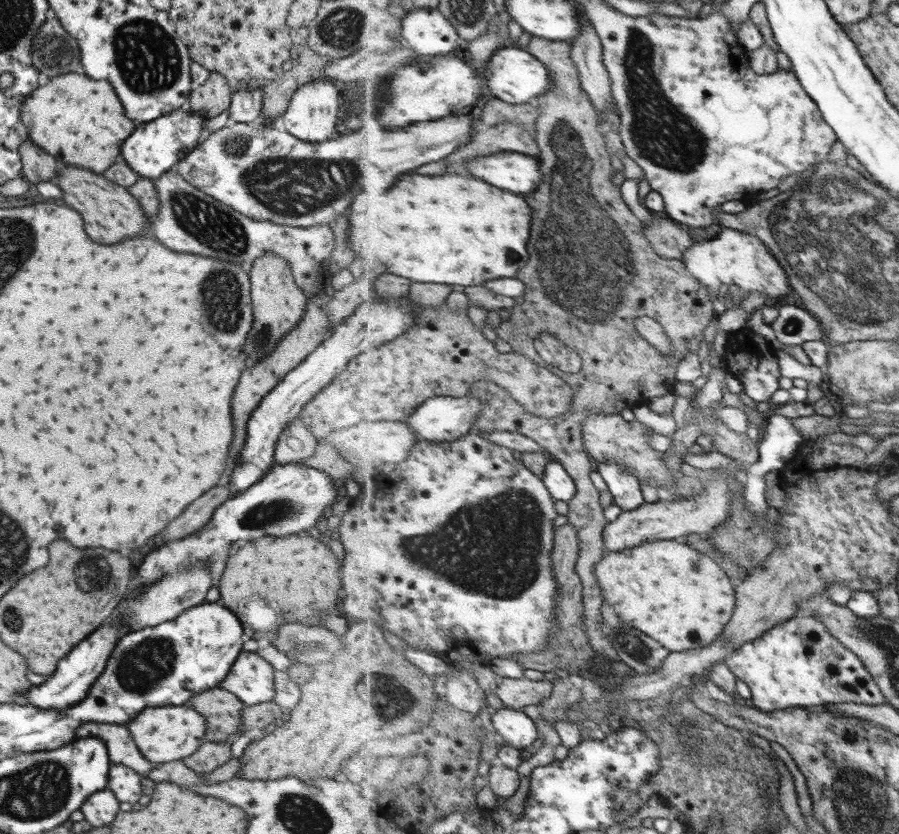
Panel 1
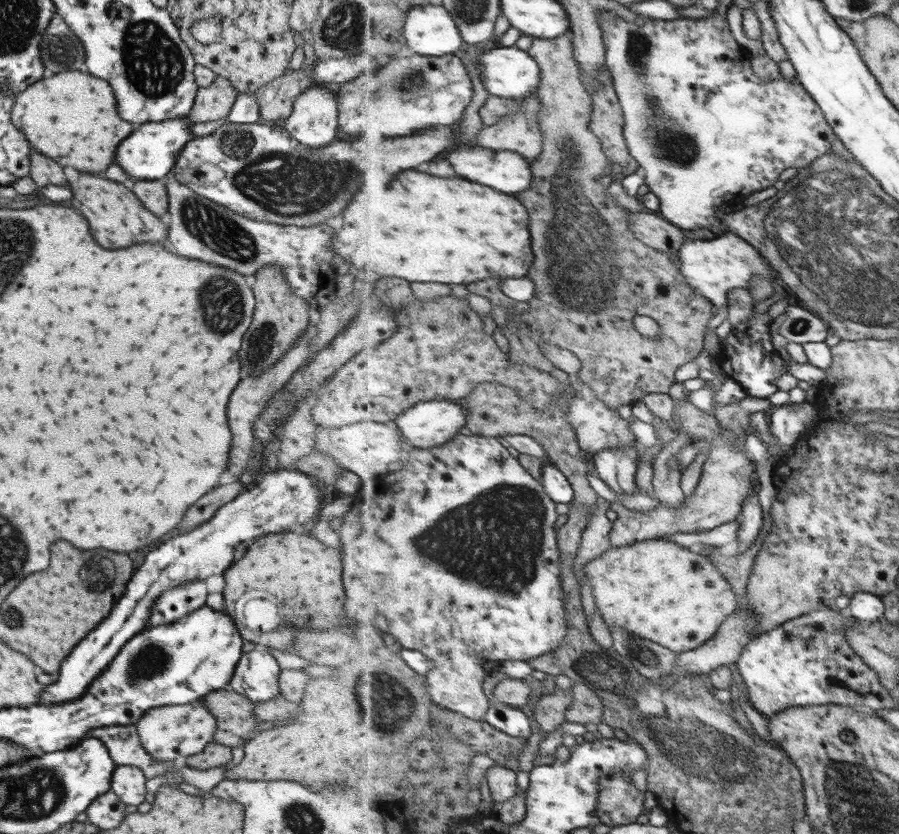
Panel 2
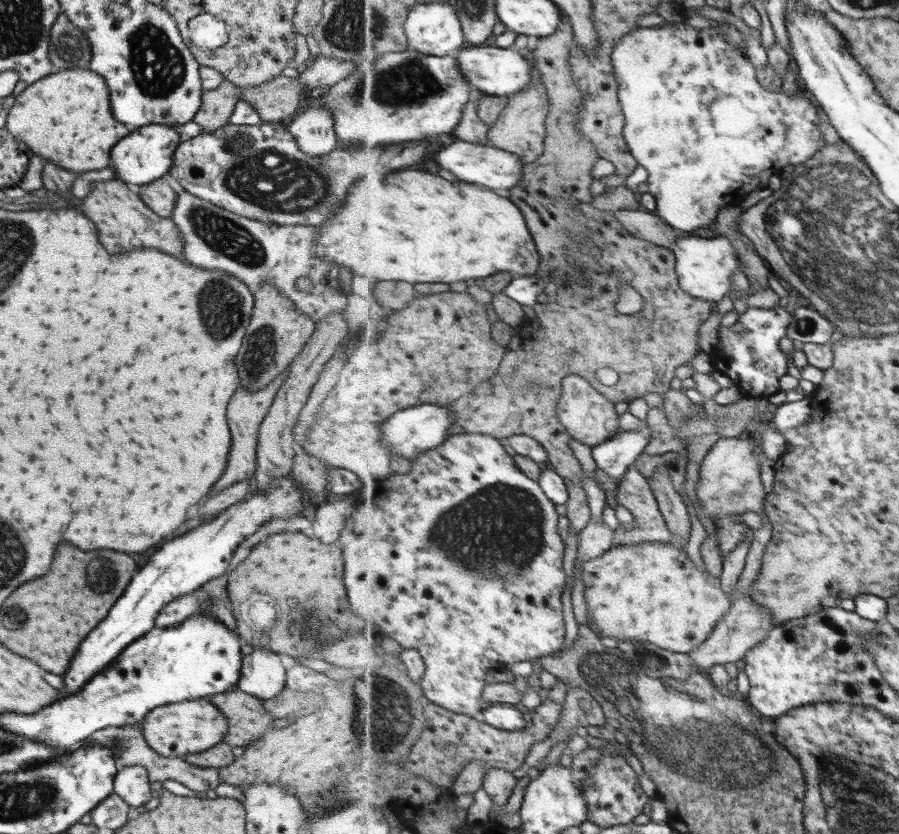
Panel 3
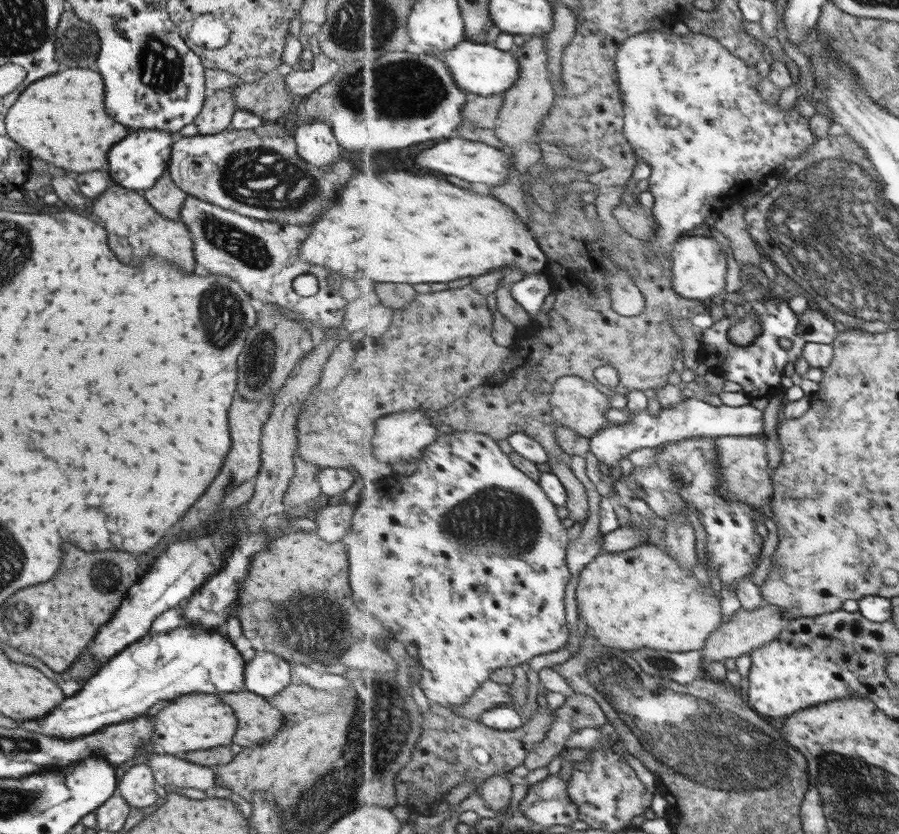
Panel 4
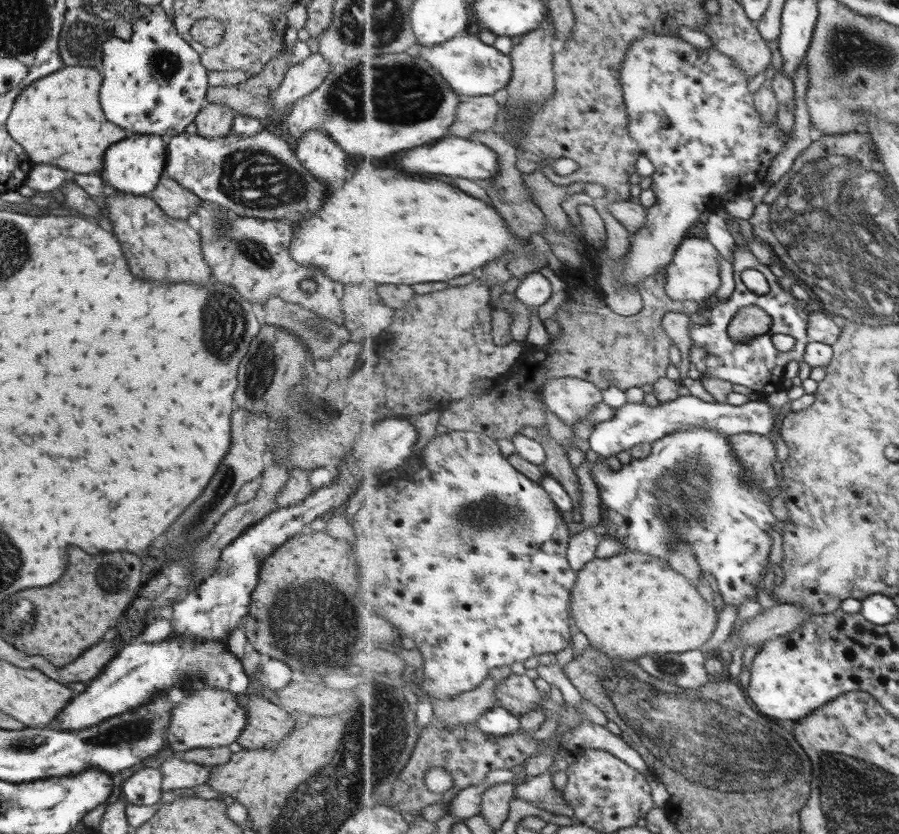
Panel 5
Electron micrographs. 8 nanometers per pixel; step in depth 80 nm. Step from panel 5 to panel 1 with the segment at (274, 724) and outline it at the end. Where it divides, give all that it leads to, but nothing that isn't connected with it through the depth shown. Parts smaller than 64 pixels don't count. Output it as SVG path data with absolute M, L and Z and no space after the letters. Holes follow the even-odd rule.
M218 686L194 695L187 705L205 718L206 741L232 742L242 734L241 717L246 705L235 694Z

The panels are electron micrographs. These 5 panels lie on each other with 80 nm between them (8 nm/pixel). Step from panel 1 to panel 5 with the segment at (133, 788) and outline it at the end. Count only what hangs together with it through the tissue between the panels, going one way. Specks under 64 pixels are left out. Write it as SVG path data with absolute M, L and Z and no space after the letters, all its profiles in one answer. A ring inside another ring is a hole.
M158 766L144 767L134 772L122 785L123 796L130 804L150 806L162 796L162 773Z

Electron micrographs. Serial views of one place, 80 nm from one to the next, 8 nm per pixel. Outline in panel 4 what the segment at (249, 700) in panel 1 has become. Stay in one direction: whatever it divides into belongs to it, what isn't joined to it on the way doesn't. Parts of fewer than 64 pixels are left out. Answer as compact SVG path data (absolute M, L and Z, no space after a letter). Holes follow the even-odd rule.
M258 653L245 664L245 690L263 697L271 697L291 684L291 666L280 656Z

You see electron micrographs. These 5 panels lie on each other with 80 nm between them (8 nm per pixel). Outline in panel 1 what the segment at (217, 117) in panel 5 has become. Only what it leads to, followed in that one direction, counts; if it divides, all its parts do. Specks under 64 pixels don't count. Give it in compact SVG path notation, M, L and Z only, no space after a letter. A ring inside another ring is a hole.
M211 71L204 84L197 85L189 94L187 107L207 119L218 116L229 108L233 92L225 76Z

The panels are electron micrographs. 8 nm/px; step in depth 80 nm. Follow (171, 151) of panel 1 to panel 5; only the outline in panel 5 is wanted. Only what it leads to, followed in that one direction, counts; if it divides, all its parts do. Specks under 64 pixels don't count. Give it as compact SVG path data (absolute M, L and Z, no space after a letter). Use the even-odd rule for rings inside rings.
M138 135L130 136L122 142L112 144L108 148L106 158L104 158L104 170L102 170L102 180L116 190L122 190L124 194L132 196L148 196L158 183L165 170L167 158L166 137L158 135Z

